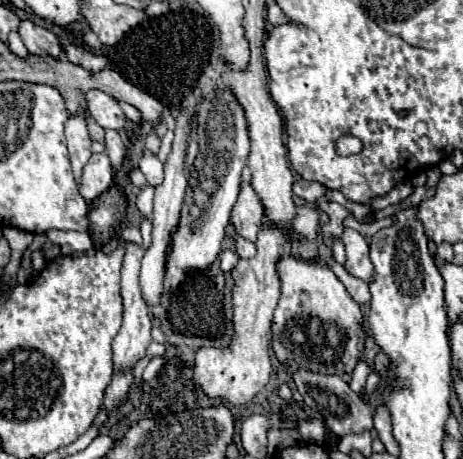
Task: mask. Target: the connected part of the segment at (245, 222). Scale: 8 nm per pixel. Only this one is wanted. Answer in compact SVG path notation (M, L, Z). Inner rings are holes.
M242 183L242 189L240 189L238 201L232 209L232 219L230 219L236 233L242 235L244 239L256 241L258 231L262 229L264 213L266 213L266 209L264 209L260 197L254 193L254 189L248 183Z

